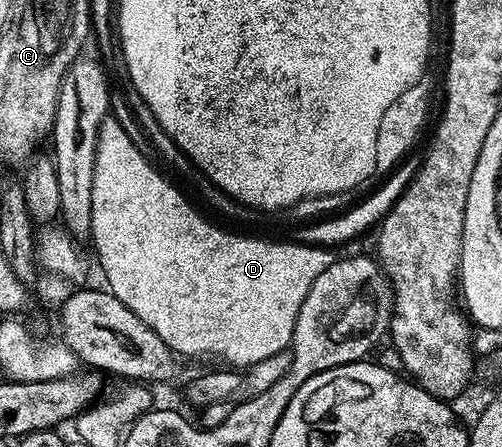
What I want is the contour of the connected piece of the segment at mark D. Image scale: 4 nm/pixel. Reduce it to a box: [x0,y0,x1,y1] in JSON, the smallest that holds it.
[92,118,336,370]

